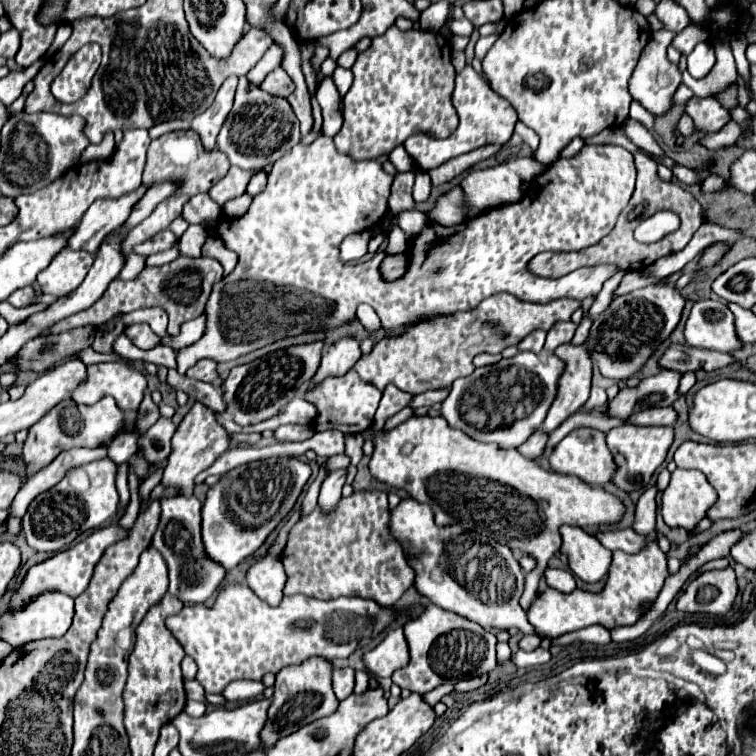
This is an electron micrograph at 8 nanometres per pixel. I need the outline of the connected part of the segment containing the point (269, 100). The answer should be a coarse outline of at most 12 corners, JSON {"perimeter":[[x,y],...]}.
{"perimeter":[[240,77],[216,147],[264,169],[300,143],[286,99]]}

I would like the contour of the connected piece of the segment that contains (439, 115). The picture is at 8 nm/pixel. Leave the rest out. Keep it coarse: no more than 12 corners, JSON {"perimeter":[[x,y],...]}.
{"perimeter":[[392,25],[358,53],[336,149],[452,135],[450,41]]}

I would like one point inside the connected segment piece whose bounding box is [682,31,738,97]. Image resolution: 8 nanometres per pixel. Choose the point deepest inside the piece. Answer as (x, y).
(723, 74)

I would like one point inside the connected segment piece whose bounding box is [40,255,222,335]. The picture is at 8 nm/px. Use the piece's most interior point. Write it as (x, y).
(182, 287)

